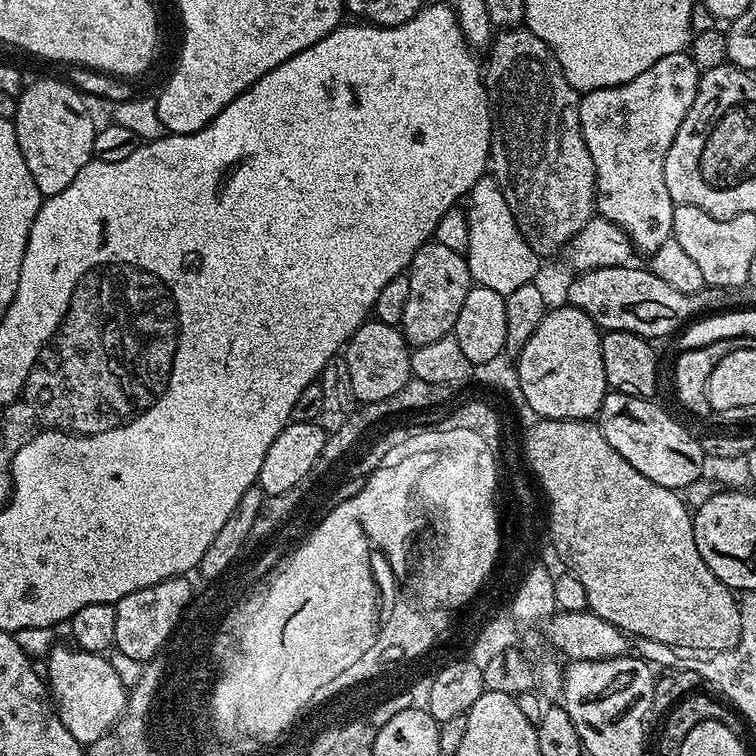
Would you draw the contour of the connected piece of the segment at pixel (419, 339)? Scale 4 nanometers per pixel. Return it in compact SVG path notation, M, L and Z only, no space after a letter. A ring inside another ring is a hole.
M435 242L426 243L414 254L406 275L410 282L410 298L406 298L406 310L402 310L399 323L403 336L412 346L438 342L438 338L455 329L462 302L466 302L466 294L470 294L474 286L465 253Z

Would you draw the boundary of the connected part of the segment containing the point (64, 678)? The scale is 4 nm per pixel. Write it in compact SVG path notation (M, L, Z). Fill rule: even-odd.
M56 646L48 653L46 663L46 683L56 705L56 713L60 715L60 721L81 745L98 742L118 723L128 704L129 689L118 676L118 671L114 670L109 657L75 646Z

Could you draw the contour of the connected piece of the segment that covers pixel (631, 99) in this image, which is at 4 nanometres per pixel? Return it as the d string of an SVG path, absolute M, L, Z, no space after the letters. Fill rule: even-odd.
M682 51L678 54L666 54L666 58L658 58L658 62L654 62L654 66L650 66L650 70L642 70L642 74L638 74L638 78L634 78L622 86L599 88L593 92L583 93L580 96L580 125L582 126L582 134L584 135L586 146L590 150L590 158L594 158L594 166L596 167L595 211L599 215L605 216L608 220L613 220L619 228L626 232L633 249L637 253L644 252L644 254L650 254L654 250L658 250L658 246L662 246L662 242L666 242L672 235L672 223L674 222L676 205L672 203L670 190L666 190L666 174L664 173L666 154L678 134L678 126L682 126L690 106L694 106L694 98L698 94L701 75L701 69L697 68L696 63L692 61L691 55L687 51Z

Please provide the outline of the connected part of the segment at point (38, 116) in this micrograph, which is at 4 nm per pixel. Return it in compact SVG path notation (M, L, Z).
M36 80L33 84L31 81L16 97L14 123L18 146L22 150L22 158L26 158L26 166L30 166L30 174L38 186L41 197L47 198L66 190L66 186L74 182L78 170L82 170L82 166L86 166L94 159L92 151L98 124L92 121L84 101L85 97L71 83L63 84L60 80Z

